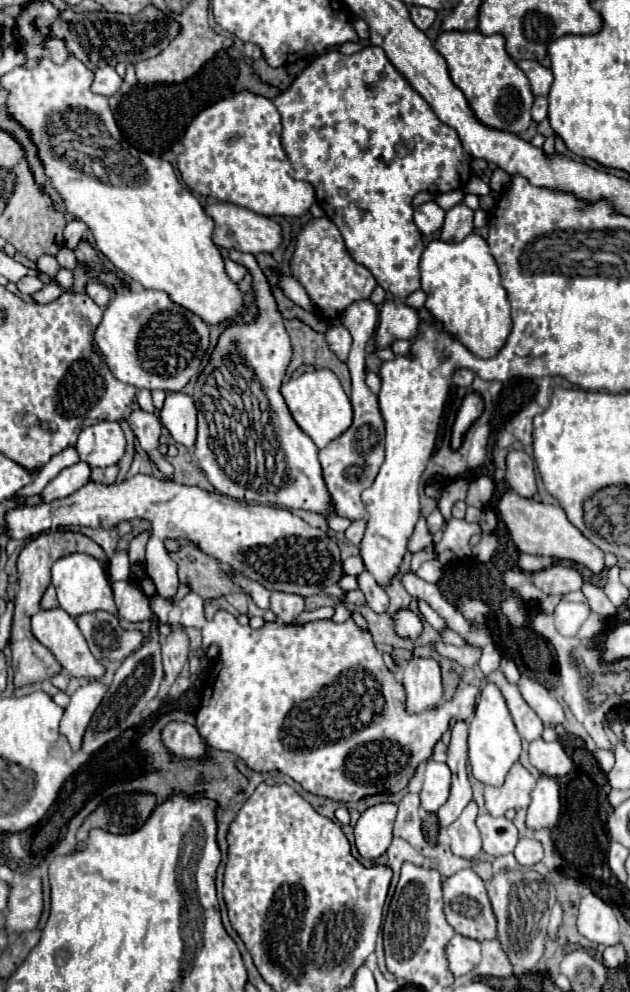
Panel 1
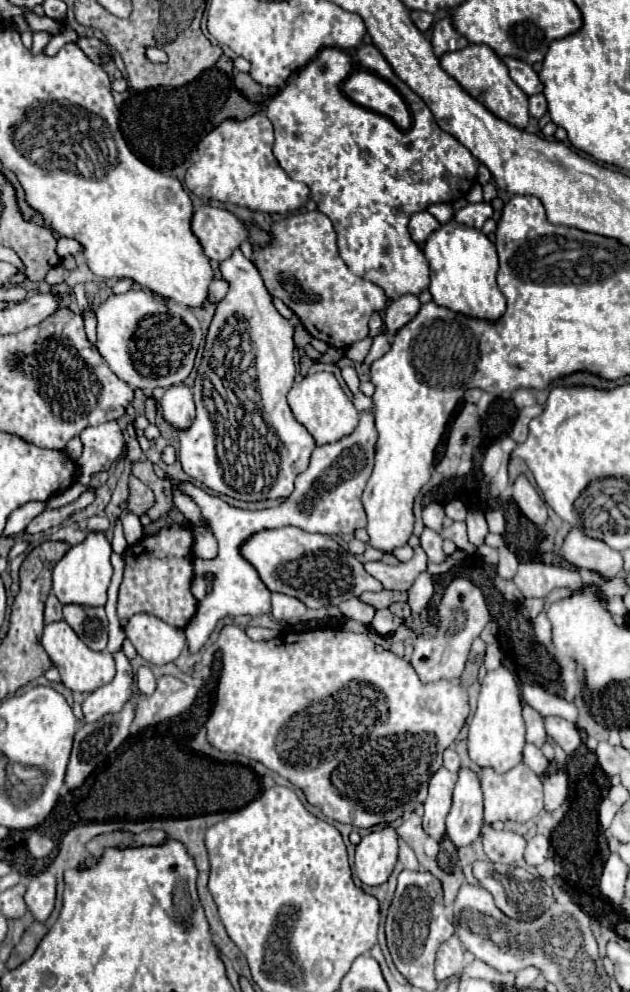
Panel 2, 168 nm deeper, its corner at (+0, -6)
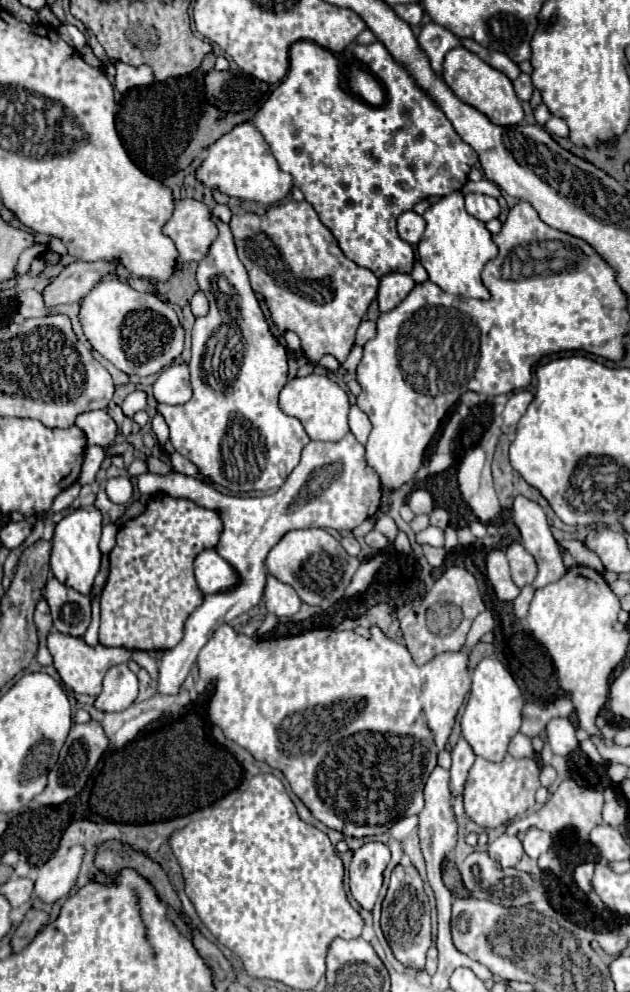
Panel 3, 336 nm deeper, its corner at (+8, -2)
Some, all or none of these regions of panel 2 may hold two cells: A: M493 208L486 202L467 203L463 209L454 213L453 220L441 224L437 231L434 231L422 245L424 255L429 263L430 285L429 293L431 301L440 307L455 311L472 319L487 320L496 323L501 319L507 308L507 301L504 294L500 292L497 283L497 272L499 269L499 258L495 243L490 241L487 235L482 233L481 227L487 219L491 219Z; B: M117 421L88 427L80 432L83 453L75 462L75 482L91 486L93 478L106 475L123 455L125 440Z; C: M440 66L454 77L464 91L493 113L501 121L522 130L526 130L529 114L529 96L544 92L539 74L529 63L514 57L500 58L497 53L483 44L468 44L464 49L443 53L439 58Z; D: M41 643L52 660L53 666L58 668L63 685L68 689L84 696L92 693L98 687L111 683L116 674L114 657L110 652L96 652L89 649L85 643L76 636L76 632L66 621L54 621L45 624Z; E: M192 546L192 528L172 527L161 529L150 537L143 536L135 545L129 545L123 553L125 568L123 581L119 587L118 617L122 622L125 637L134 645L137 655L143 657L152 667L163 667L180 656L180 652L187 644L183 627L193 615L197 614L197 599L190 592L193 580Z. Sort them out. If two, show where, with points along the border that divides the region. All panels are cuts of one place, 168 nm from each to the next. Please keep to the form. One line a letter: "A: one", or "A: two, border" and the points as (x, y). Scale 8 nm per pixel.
A: two, border (453, 220), (467, 226), (480, 230)
B: one
C: two, border (502, 58), (501, 60), (505, 64), (511, 79), (528, 96)
D: one
E: two, border (125, 626), (125, 622), (133, 614), (146, 612), (157, 616), (173, 626), (182, 628)

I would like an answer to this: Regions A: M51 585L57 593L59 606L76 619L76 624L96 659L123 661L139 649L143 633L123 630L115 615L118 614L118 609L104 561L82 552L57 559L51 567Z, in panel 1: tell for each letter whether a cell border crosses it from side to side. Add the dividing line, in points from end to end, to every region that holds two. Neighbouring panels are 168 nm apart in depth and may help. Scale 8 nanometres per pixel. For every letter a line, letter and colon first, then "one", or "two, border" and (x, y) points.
A: two, border (114, 614), (99, 609), (80, 613), (75, 618)

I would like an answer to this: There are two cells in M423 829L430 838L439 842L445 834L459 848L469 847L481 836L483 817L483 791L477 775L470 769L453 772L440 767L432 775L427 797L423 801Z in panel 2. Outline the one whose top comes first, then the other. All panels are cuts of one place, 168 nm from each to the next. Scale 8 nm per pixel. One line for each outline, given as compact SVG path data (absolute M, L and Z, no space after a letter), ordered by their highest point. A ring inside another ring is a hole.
M442 766L429 782L427 797L423 801L423 829L437 842L446 834L445 819L452 805L453 789L458 778L459 772Z
M461 768L445 819L446 834L457 849L469 847L481 836L483 823L483 791L479 778L474 771Z

